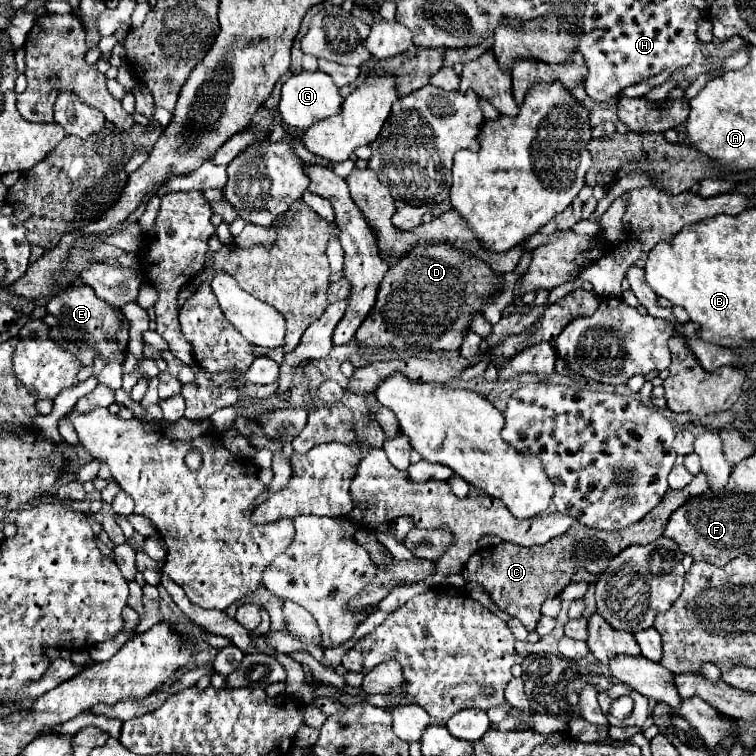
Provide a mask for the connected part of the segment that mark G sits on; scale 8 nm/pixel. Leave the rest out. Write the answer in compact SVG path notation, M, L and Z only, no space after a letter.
M303 70L299 74L293 74L283 84L279 112L281 112L283 122L287 126L293 126L293 128L299 128L299 130L307 130L313 124L317 124L317 122L321 122L321 120L325 120L329 116L339 114L341 104L343 104L343 98L339 96L339 88L333 84L331 76L327 76L321 70L315 70L315 72L305 72Z

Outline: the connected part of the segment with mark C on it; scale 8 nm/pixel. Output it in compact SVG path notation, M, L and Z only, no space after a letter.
M699 472L693 476L693 480L687 484L687 488L679 488L679 490L669 488L665 492L663 500L643 520L639 520L623 530L615 530L615 532L597 530L597 528L589 528L589 526L577 522L571 530L565 532L565 536L571 540L571 548L565 548L565 550L563 548L555 550L555 548L551 548L551 544L543 544L543 546L535 546L535 548L521 548L511 542L501 542L497 546L481 548L467 560L467 564L461 570L461 576L465 578L465 582L481 584L503 612L507 612L513 618L519 618L523 622L523 626L529 632L533 632L541 618L541 604L547 598L559 596L579 568L587 568L587 572L591 572L591 574L605 572L611 558L615 558L621 550L625 550L633 544L647 544L647 542L653 542L655 538L659 538L667 526L671 512L675 508L679 508L687 498L699 496L705 490L709 490L709 478L703 476L703 472Z

